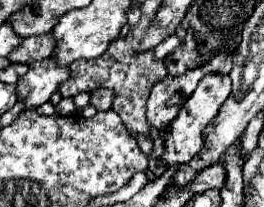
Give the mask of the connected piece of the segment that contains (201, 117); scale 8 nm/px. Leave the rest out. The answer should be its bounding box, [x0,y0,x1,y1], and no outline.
[160,75,230,167]

